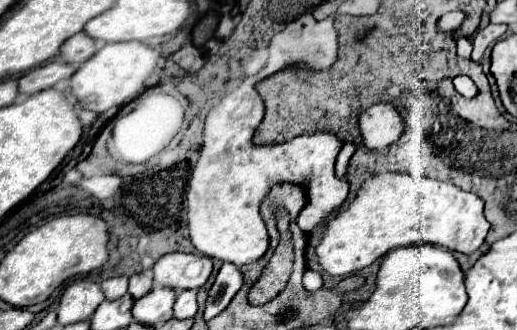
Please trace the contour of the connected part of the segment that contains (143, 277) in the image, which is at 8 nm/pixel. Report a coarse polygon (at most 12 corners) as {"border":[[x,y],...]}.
{"border":[[152,271],[130,277],[128,293],[142,299],[152,291]]}

